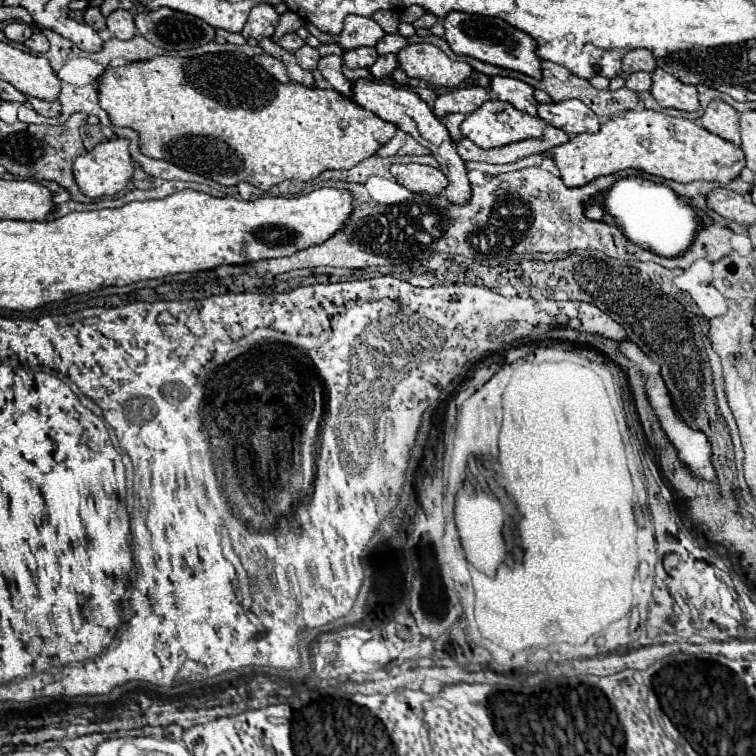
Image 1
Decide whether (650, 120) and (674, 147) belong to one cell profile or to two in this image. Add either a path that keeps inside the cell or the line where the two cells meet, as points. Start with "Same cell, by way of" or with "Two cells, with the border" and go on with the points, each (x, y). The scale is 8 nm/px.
Same cell, by way of (658, 124), (669, 146)

